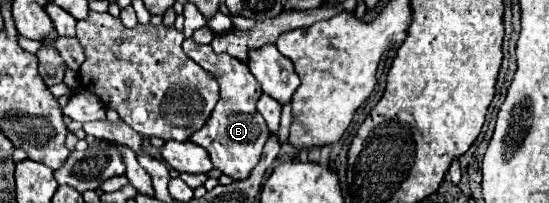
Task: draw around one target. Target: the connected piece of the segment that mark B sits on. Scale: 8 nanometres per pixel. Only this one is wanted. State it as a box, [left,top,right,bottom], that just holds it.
[183,38,271,180]

